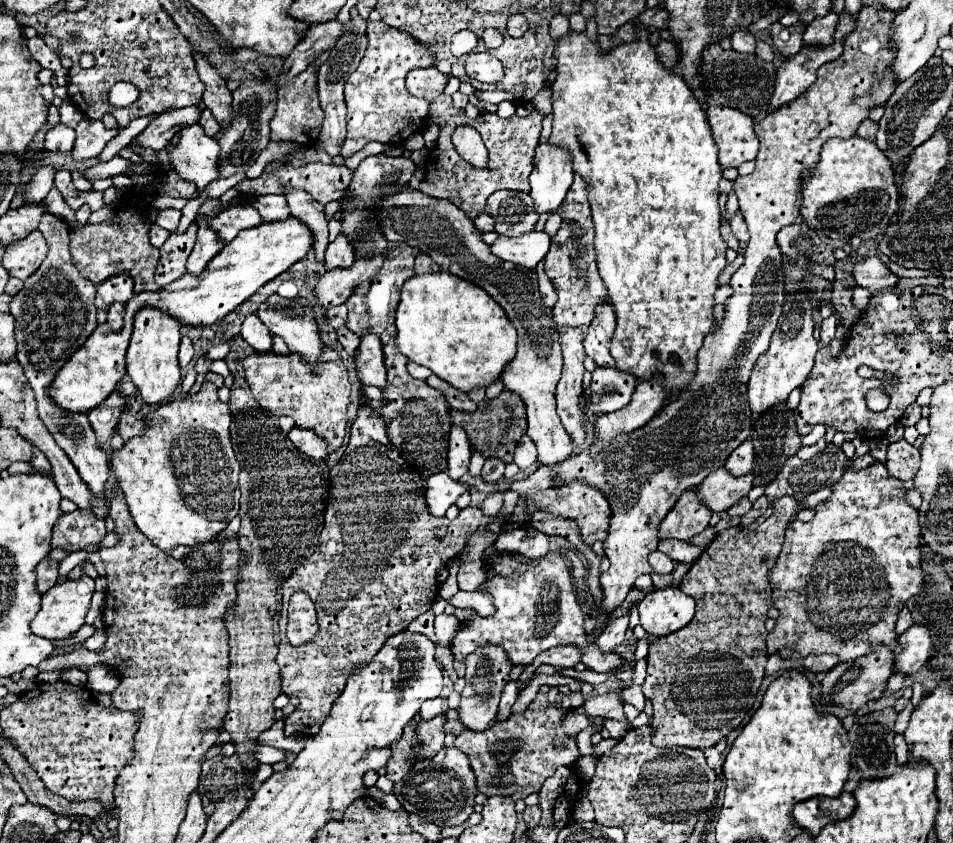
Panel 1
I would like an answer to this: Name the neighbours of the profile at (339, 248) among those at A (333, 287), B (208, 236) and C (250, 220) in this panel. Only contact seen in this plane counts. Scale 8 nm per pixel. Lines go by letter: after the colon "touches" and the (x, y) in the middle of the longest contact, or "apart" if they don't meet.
A: touches (341, 267)
B: apart
C: apart

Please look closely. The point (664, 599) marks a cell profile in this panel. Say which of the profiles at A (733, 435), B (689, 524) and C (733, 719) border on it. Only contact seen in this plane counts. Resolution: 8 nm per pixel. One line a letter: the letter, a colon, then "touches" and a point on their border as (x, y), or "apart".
A: touches (663, 587)
B: apart
C: touches (686, 623)

